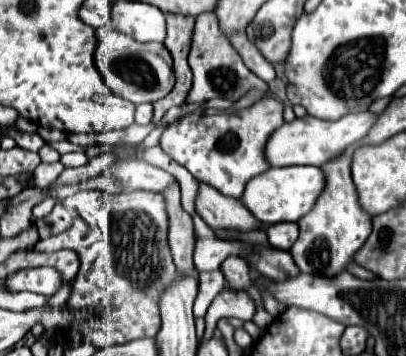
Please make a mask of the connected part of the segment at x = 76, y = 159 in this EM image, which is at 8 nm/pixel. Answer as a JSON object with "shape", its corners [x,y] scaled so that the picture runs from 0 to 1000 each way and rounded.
{"shape":[[[192,421],[192,427],[172,427],[172,433],[158,433],[153,438],[153,449],[148,449],[163,472],[182,472],[182,466],[207,466],[212,455],[217,455],[217,438],[202,427],[202,421]]]}

